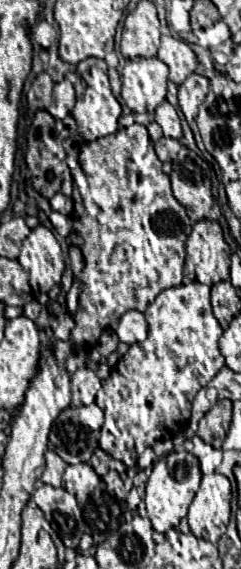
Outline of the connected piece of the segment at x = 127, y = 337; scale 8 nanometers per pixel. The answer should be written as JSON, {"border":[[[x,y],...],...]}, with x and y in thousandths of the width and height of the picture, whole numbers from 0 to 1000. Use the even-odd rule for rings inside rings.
{"border":[[[535,547],[502,557],[494,564],[494,575],[485,575],[485,592],[527,603],[527,606],[552,606],[552,603],[585,603],[610,596],[610,564],[593,557],[593,550],[577,547]]]}

